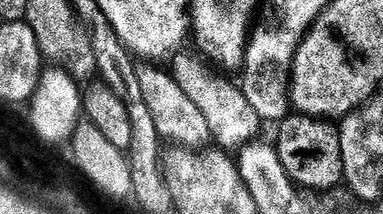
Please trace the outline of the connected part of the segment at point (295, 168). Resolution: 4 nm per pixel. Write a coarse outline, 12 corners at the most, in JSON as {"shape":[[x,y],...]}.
{"shape":[[294,112],[274,149],[292,183],[343,183],[335,123]]}

